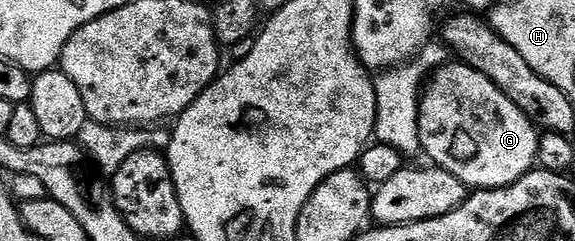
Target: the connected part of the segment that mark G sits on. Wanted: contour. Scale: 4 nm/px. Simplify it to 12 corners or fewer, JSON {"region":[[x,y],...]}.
{"region":[[476,65],[419,102],[421,149],[468,188],[534,169],[539,130]]}

